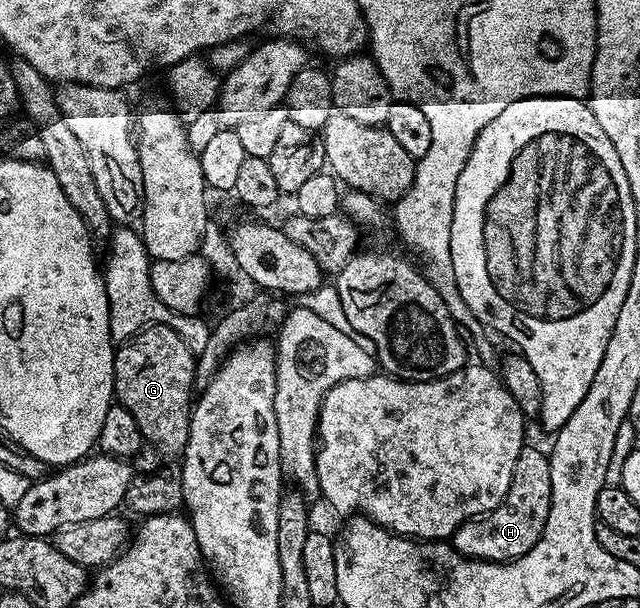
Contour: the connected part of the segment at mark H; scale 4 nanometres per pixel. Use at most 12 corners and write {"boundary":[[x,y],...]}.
{"boundary":[[524,445],[497,508],[452,532],[482,562],[525,556],[545,532],[551,460]]}

